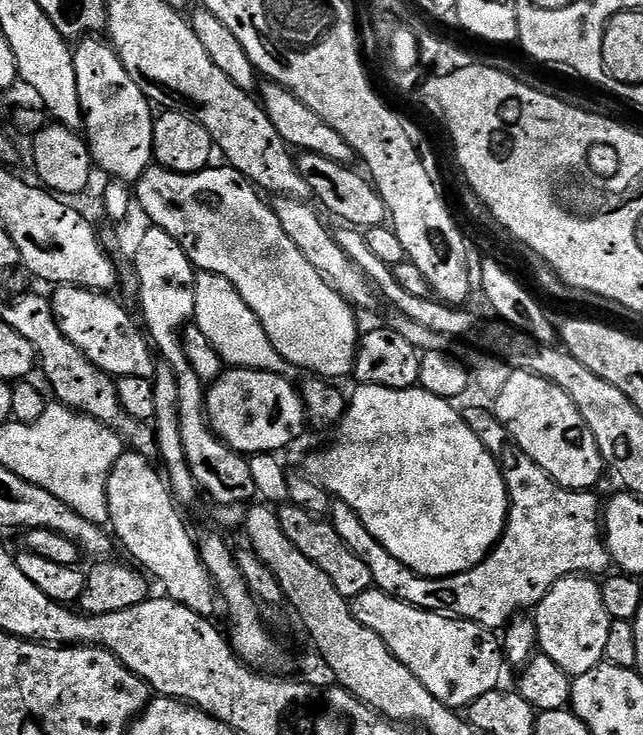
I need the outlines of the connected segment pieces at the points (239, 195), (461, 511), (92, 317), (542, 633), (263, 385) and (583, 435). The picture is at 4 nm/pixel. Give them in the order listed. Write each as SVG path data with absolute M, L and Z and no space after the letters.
M153 164L141 174L135 183L135 201L139 208L141 206L143 212L148 216L148 222L153 227L158 227L166 231L166 233L174 237L179 245L186 250L186 254L190 258L194 268L203 272L216 273L220 277L226 278L227 281L230 281L230 283L235 286L239 296L250 306L255 316L259 318L267 337L270 338L271 345L274 346L274 348L278 350L278 354L281 354L282 358L286 358L294 368L312 370L314 372L311 373L327 380L339 380L338 378L342 378L346 375L350 376L355 371L356 354L359 348L360 337L360 329L358 330L358 324L356 322L356 315L358 314L355 307L351 305L344 296L330 287L325 277L318 274L314 266L308 262L306 256L298 250L298 246L294 245L290 236L283 230L281 222L278 221L276 212L273 211L271 205L266 200L264 202L260 198L261 193L251 184L251 181L245 179L244 175L236 168L231 166L223 167L224 168L215 168L215 166L209 166L196 173L177 173L171 172L160 165Z
M360 384L357 389L357 392L347 401L344 419L335 429L335 432L337 431L336 441L329 448L322 449L321 452L310 453L308 461L302 465L303 471L314 483L327 488L336 500L346 502L346 506L350 506L350 510L354 510L354 514L358 514L358 518L362 518L366 530L370 530L370 534L374 534L374 538L378 538L378 542L382 542L382 546L386 546L386 550L390 554L394 554L394 558L398 558L398 562L410 566L410 570L414 570L418 575L453 576L478 566L500 541L500 535L504 533L504 524L508 521L508 491L504 485L500 468L486 450L486 446L482 446L482 442L478 442L474 430L470 430L467 420L464 419L458 408L456 412L455 403L430 394L423 386L383 388L382 386Z
M62 284L51 293L52 313L62 330L64 337L94 366L113 378L129 376L151 380L156 374L157 357L141 325L132 321L132 316L111 295L92 292L88 288L79 288L73 284Z
M584 574L562 578L534 609L536 642L539 651L558 662L562 670L575 678L594 670L604 660L606 642L613 618L602 602L602 590L595 579Z
M233 368L221 372L217 380L211 381L210 387L207 389L206 395L208 398L208 420L212 423L212 429L215 430L220 439L225 440L232 449L236 452L245 454L255 453L275 453L280 454L283 448L288 448L300 435L304 432L304 424L306 425L306 413L304 411L304 398L299 387L292 385L293 381L287 376L279 376L273 372L259 372L253 368Z
M513 370L502 394L494 398L494 411L508 435L522 451L562 488L592 490L606 472L598 442L582 418L578 406L554 382L533 372Z

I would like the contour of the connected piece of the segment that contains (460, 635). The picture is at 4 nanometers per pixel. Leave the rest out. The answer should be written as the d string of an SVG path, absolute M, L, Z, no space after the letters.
M375 586L355 596L350 603L354 618L358 618L362 626L374 630L374 634L378 634L382 642L386 642L394 658L398 658L398 662L402 662L406 670L410 670L410 674L414 674L414 678L418 678L418 682L422 682L422 686L426 686L426 690L430 690L430 694L434 694L434 698L438 698L438 702L446 707L453 710L467 709L474 698L482 698L482 694L490 694L501 687L500 675L506 669L506 657L495 631L469 620L457 620L439 612L415 608Z

